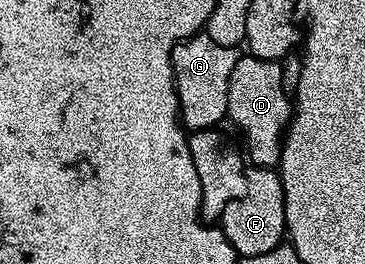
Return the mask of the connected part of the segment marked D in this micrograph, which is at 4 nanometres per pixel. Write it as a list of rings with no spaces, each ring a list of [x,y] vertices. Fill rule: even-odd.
[[[249,53],[239,54],[236,65],[232,68],[232,77],[228,77],[228,109],[226,114],[229,122],[238,126],[242,134],[242,143],[246,146],[244,155],[255,167],[277,168],[282,162],[282,140],[286,134],[286,128],[292,114],[292,99],[286,95],[284,80],[284,67],[281,62],[273,59],[258,59]]]

